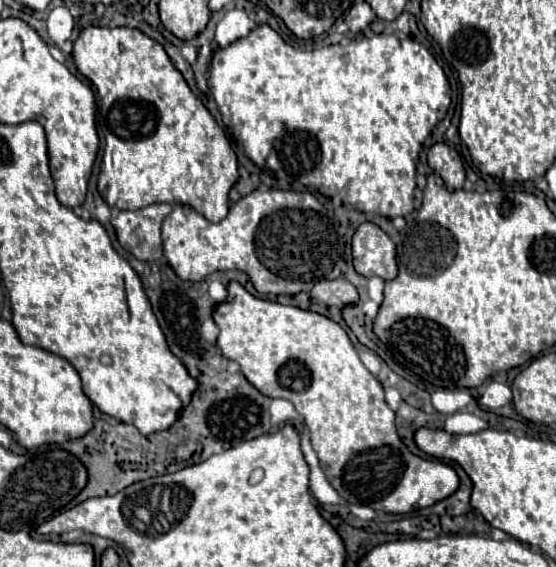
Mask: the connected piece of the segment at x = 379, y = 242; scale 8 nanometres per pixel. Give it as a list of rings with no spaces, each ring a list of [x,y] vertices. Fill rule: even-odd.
[[[361,223],[353,235],[353,265],[355,271],[363,277],[381,277],[391,281],[397,277],[397,259],[395,259],[395,243],[373,223]]]

